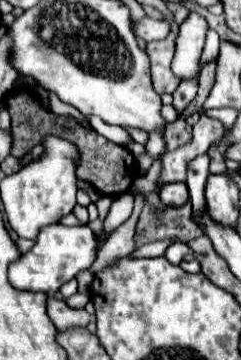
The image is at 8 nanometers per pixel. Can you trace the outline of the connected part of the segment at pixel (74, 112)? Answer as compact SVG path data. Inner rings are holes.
M50 93L50 107L52 107L52 113L56 113L56 115L70 115L70 117L74 117L83 127L92 129L86 117L78 109L74 109L68 103L62 103L54 93Z

